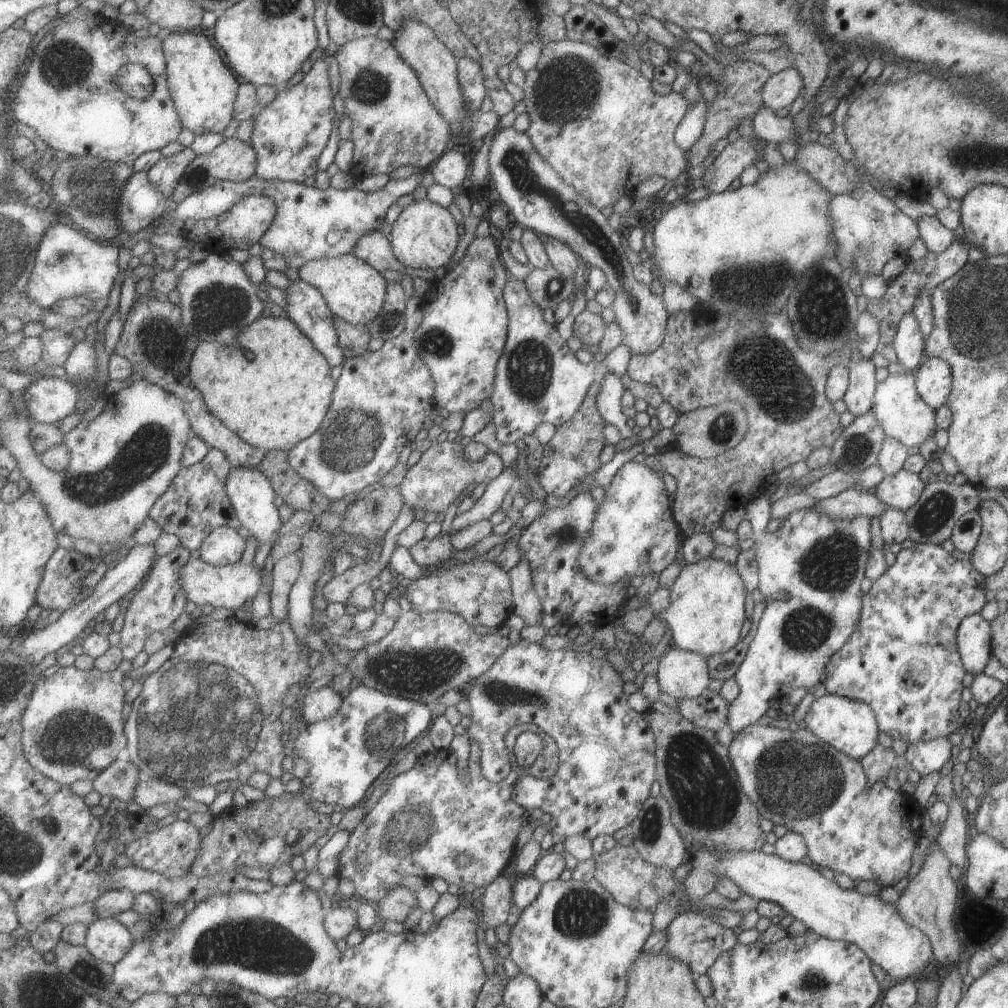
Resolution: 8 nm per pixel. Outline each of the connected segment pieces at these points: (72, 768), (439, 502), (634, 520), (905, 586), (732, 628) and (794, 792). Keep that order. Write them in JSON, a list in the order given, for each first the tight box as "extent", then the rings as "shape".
[{"extent":[21,665,128,786],"shape":[[[70,665],[58,668],[50,677],[39,677],[30,705],[21,720],[24,726],[24,750],[29,762],[38,771],[69,786],[81,779],[94,781],[99,778],[103,770],[117,760],[119,752],[128,746],[128,735],[124,729],[126,722],[123,722],[127,689],[128,679],[119,669],[103,672],[96,666],[89,670],[80,670],[77,666]]]},{"extent":[400,441,504,516],"shape":[[[459,441],[434,442],[421,458],[407,473],[400,487],[407,505],[412,506],[416,516],[422,516],[425,512],[442,512],[449,510],[449,506],[457,500],[460,492],[463,492],[469,484],[481,482],[489,484],[494,478],[497,478],[504,470],[503,460],[499,454],[489,451],[481,462],[469,462],[464,455],[464,448]]]},{"extent":[578,461,685,587],"shape":[[[627,461],[621,465],[621,467],[613,474],[609,485],[604,489],[604,498],[601,504],[595,509],[594,520],[590,526],[590,532],[587,533],[586,539],[583,540],[582,547],[579,551],[578,569],[588,581],[598,585],[614,585],[616,582],[620,582],[623,585],[629,585],[638,587],[643,580],[643,576],[649,576],[649,574],[658,575],[663,572],[671,563],[674,562],[675,556],[677,556],[677,548],[682,545],[682,541],[685,540],[685,536],[681,533],[680,528],[672,517],[672,508],[669,500],[667,499],[667,491],[661,481],[661,475],[652,471],[645,463],[636,463]]]},{"extent":[821,543,985,742],"shape":[[[913,543],[910,548],[901,549],[896,554],[896,559],[892,566],[888,566],[885,572],[872,582],[870,589],[862,593],[862,607],[859,618],[855,623],[855,628],[847,639],[847,642],[836,650],[830,657],[824,668],[821,683],[825,686],[827,695],[837,695],[838,697],[864,702],[873,710],[878,729],[889,734],[891,739],[901,738],[905,742],[930,741],[937,737],[948,737],[957,739],[957,730],[962,725],[963,720],[959,717],[958,706],[961,700],[961,678],[966,670],[963,668],[960,654],[956,647],[956,630],[959,623],[966,616],[979,613],[985,601],[985,576],[977,572],[968,559],[956,560],[947,553],[941,545],[931,543]]]},{"extent":[663,555,747,658],"shape":[[[711,555],[695,563],[685,563],[669,588],[669,606],[663,620],[671,631],[671,644],[680,649],[697,651],[705,658],[725,652],[739,640],[739,629],[745,616],[743,605],[747,591],[735,564],[712,558]]]},{"extent":[726,723,923,887],"shape":[[[753,723],[752,725],[744,726],[738,733],[735,733],[726,749],[728,750],[728,757],[736,772],[742,791],[757,807],[761,818],[771,820],[774,825],[782,824],[787,830],[799,833],[804,840],[807,856],[817,866],[829,868],[832,872],[846,874],[853,882],[857,879],[867,879],[881,883],[885,887],[892,887],[898,880],[901,880],[901,878],[907,875],[913,849],[916,848],[917,840],[922,835],[920,818],[923,816],[923,809],[921,809],[912,796],[902,793],[900,790],[893,791],[887,788],[883,781],[875,781],[867,790],[865,775],[859,761],[849,758],[842,752],[835,750],[832,746],[826,745],[806,728],[789,731],[788,729],[776,729],[769,725],[760,726],[757,723]]]}]

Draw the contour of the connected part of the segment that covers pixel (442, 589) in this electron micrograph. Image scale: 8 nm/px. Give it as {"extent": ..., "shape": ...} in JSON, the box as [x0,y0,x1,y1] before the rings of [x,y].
{"extent":[406,556,514,629],"shape":[[[474,556],[470,562],[461,562],[439,574],[414,580],[407,587],[406,597],[417,612],[451,611],[465,617],[473,626],[503,629],[505,620],[514,612],[511,575],[495,562],[495,558],[489,561]]]}

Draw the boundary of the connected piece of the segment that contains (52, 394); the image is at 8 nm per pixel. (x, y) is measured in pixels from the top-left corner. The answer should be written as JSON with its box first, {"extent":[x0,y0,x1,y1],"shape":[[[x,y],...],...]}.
{"extent":[24,377,78,424],"shape":[[[39,377],[24,392],[28,414],[37,423],[56,424],[71,412],[75,412],[78,390],[71,382],[57,377]]]}

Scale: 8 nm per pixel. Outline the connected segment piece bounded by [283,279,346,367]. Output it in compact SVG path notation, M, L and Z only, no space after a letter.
M301 279L290 283L286 291L287 300L283 307L288 312L289 318L293 319L302 328L302 331L311 338L317 349L323 353L323 356L327 358L332 367L340 364L343 366L346 361L346 352L341 346L340 338L334 325L334 312L328 305L323 293Z

